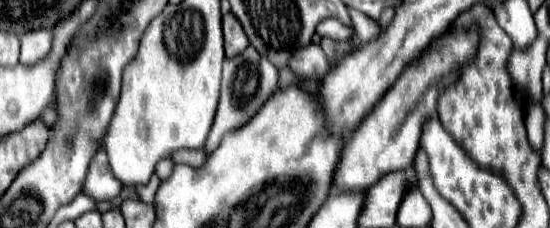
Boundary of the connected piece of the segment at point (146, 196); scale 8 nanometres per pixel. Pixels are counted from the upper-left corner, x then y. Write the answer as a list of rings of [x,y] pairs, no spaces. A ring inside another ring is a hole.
[[[153,174],[153,178],[149,178],[147,184],[139,184],[137,186],[137,194],[139,194],[139,200],[145,202],[145,204],[153,204],[153,196],[155,196],[155,190],[159,188],[159,178]]]

